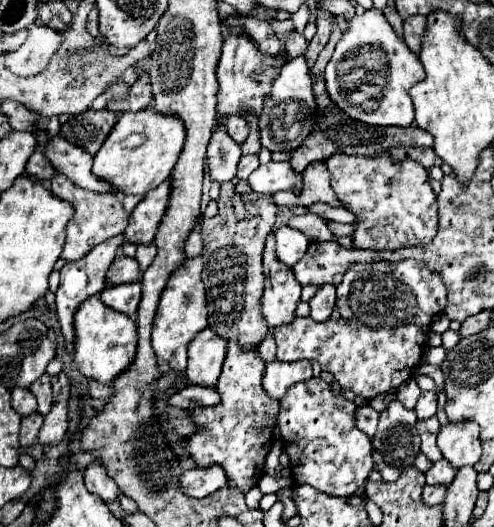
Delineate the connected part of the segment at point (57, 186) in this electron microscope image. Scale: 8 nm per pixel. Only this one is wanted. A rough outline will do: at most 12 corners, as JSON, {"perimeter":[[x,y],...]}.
{"perimeter":[[60,174],[54,196],[70,202],[62,260],[84,258],[122,234],[128,212],[112,192],[84,190]]}

